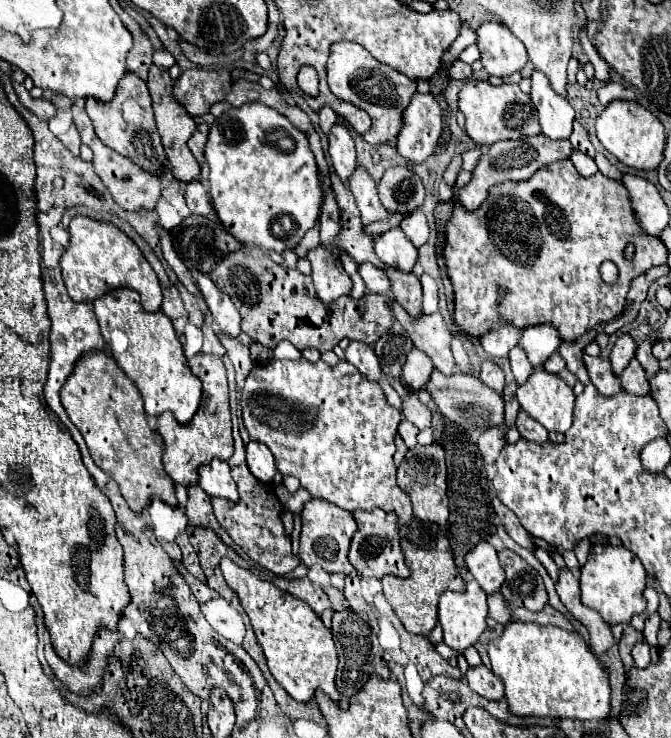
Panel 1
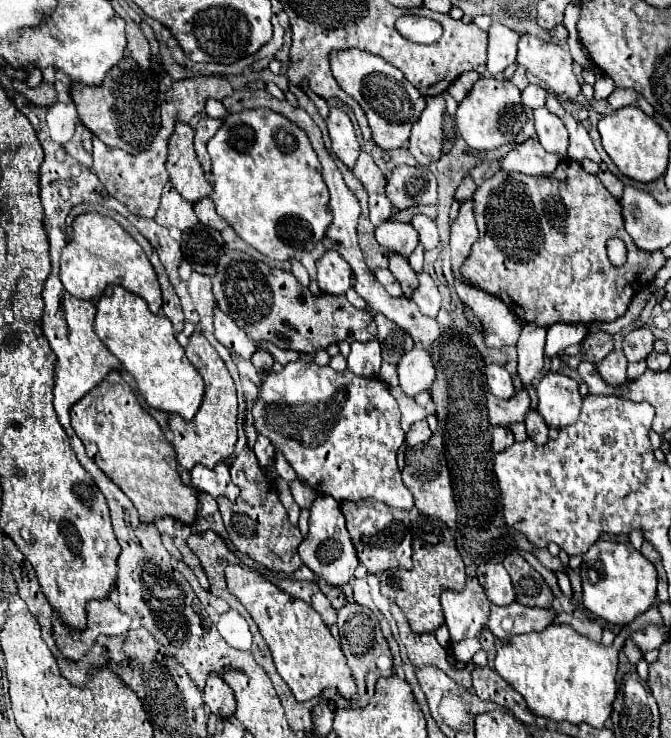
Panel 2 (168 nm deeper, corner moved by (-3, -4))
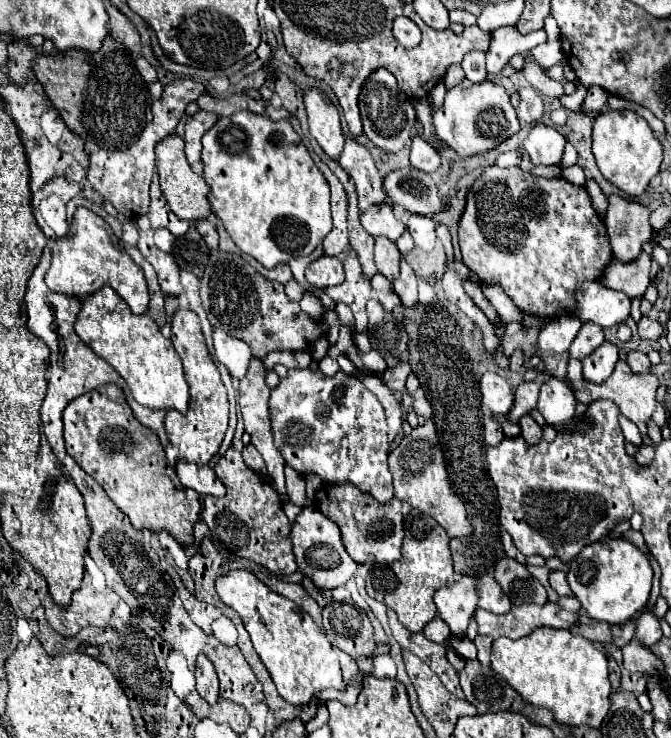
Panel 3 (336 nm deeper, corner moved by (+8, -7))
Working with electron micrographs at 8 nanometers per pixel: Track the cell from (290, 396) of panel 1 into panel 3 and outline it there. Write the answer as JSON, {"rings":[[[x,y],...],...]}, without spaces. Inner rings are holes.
{"rings":[[[290,369],[288,377],[280,381],[270,395],[270,419],[274,443],[284,455],[286,463],[300,475],[316,473],[326,483],[354,483],[360,491],[368,491],[380,503],[388,503],[394,497],[392,475],[388,471],[388,427],[384,423],[384,409],[376,403],[376,397],[354,377],[338,371],[334,377],[318,375],[312,369]]]}

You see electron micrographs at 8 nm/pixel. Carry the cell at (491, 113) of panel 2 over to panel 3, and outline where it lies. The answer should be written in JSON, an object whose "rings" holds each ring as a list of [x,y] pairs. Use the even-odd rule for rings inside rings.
{"rings":[[[462,79],[458,85],[448,89],[442,107],[438,107],[432,115],[432,123],[434,123],[436,135],[448,147],[452,147],[460,157],[486,153],[492,147],[500,145],[504,139],[520,131],[516,109],[512,107],[508,93],[504,91],[502,85],[490,83],[490,81],[472,83],[468,79]]]}

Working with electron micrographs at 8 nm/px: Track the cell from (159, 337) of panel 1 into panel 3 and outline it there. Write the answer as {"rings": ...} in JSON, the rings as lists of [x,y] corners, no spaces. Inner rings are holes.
{"rings":[[[102,287],[84,299],[76,321],[76,333],[124,377],[140,405],[150,409],[178,409],[180,413],[186,413],[188,385],[182,373],[182,361],[174,351],[172,341],[160,333],[160,327],[152,317],[134,315],[112,287]]]}

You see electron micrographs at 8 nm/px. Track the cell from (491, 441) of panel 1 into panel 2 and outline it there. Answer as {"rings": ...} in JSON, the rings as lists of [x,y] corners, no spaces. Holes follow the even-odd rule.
{"rings":[[[503,426],[493,428],[493,434],[491,434],[491,448],[493,448],[495,454],[507,450],[513,442],[515,442],[515,440],[513,440],[513,434],[511,434],[509,428],[503,428]]]}

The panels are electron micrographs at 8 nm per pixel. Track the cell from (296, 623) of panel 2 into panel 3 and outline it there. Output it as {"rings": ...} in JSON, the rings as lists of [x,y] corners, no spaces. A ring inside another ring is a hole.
{"rings":[[[232,571],[216,579],[216,591],[224,605],[232,607],[250,633],[252,645],[260,655],[262,663],[270,671],[278,693],[292,705],[306,705],[322,689],[344,691],[342,671],[338,655],[334,653],[328,637],[312,621],[312,617],[302,611],[294,601],[272,593],[254,573]]]}

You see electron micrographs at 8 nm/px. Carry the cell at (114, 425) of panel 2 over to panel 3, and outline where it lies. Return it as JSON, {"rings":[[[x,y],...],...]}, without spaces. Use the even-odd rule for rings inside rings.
{"rings":[[[112,383],[76,397],[64,409],[66,451],[100,483],[136,529],[168,531],[178,543],[192,545],[192,527],[200,521],[202,511],[200,495],[178,481],[176,471],[166,461],[158,435],[144,427],[120,397],[122,391]]]}

